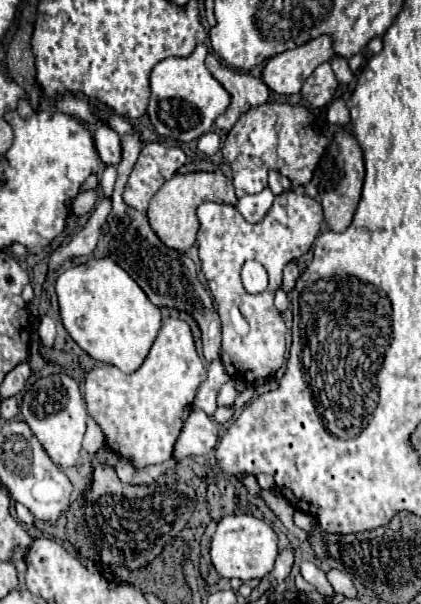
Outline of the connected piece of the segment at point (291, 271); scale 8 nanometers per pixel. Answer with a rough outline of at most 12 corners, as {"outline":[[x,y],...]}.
{"outline":[[289,262],[283,272],[283,290],[291,292],[299,278],[297,262]]}

